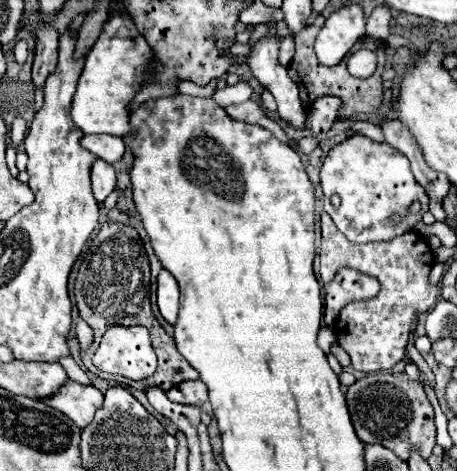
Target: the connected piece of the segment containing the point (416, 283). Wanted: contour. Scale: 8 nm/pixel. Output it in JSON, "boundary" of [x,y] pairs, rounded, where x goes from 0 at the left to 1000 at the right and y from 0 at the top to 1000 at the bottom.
{"boundary":[[[718,452],[700,461],[705,520],[700,520],[700,584],[705,601],[718,601],[744,567],[783,571],[810,588],[823,588],[836,605],[827,631],[814,639],[772,639],[744,660],[731,686],[740,732],[766,754],[770,779],[792,792],[823,792],[858,783],[888,754],[893,715],[906,703],[906,677],[958,639],[958,609],[941,605],[941,571],[950,563],[950,533],[928,499],[893,490],[845,516],[779,520],[761,512],[726,473]]]}

